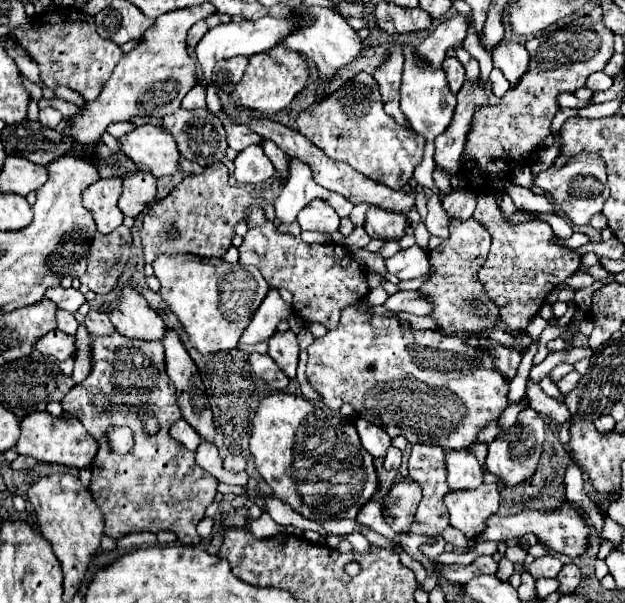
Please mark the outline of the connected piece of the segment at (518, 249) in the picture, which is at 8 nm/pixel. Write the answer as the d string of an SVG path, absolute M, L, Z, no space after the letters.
M494 195L478 197L474 217L492 233L492 247L484 267L478 271L478 277L486 285L492 301L500 305L502 321L516 333L538 315L546 297L578 271L582 255L578 249L562 245L546 221L534 219L522 225L510 225L498 211Z

